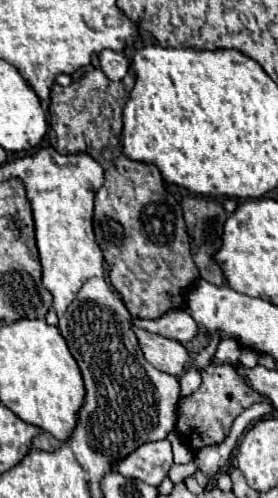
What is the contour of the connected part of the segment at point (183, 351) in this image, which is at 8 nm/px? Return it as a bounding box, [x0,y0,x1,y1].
[133,328,189,376]

